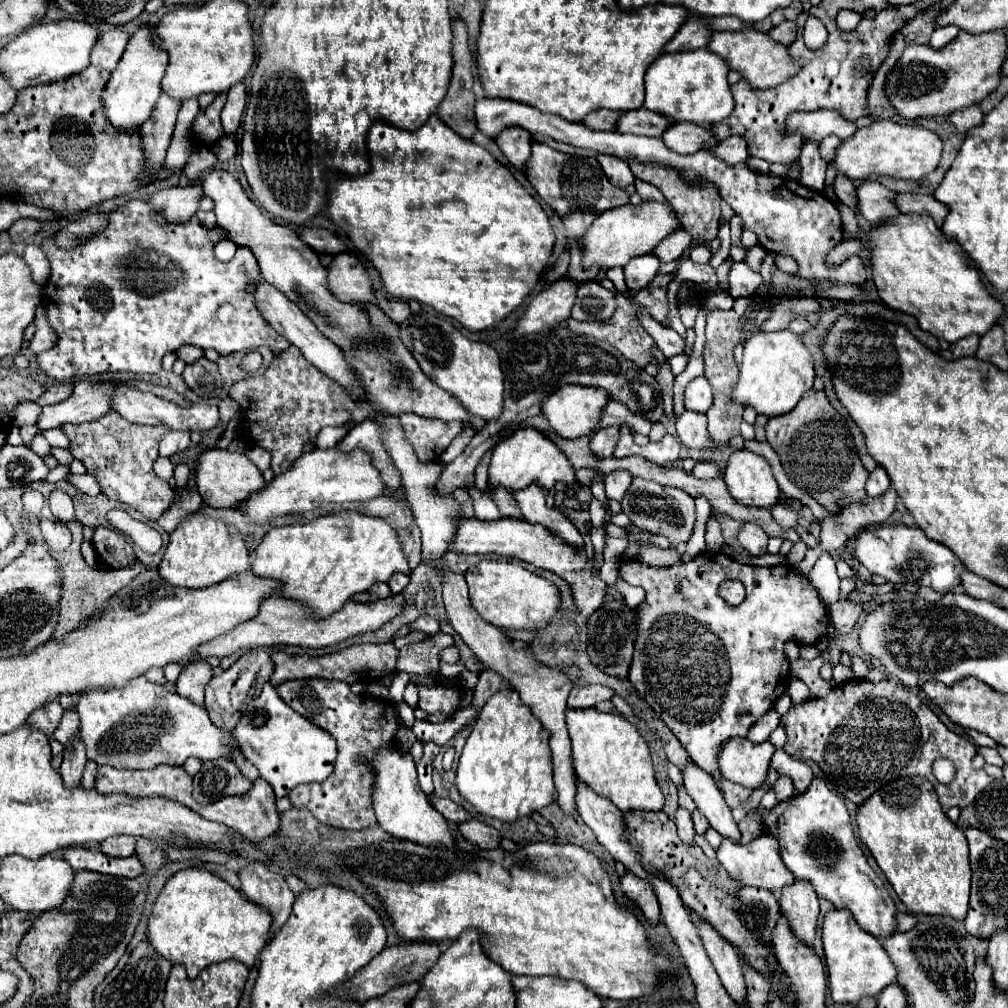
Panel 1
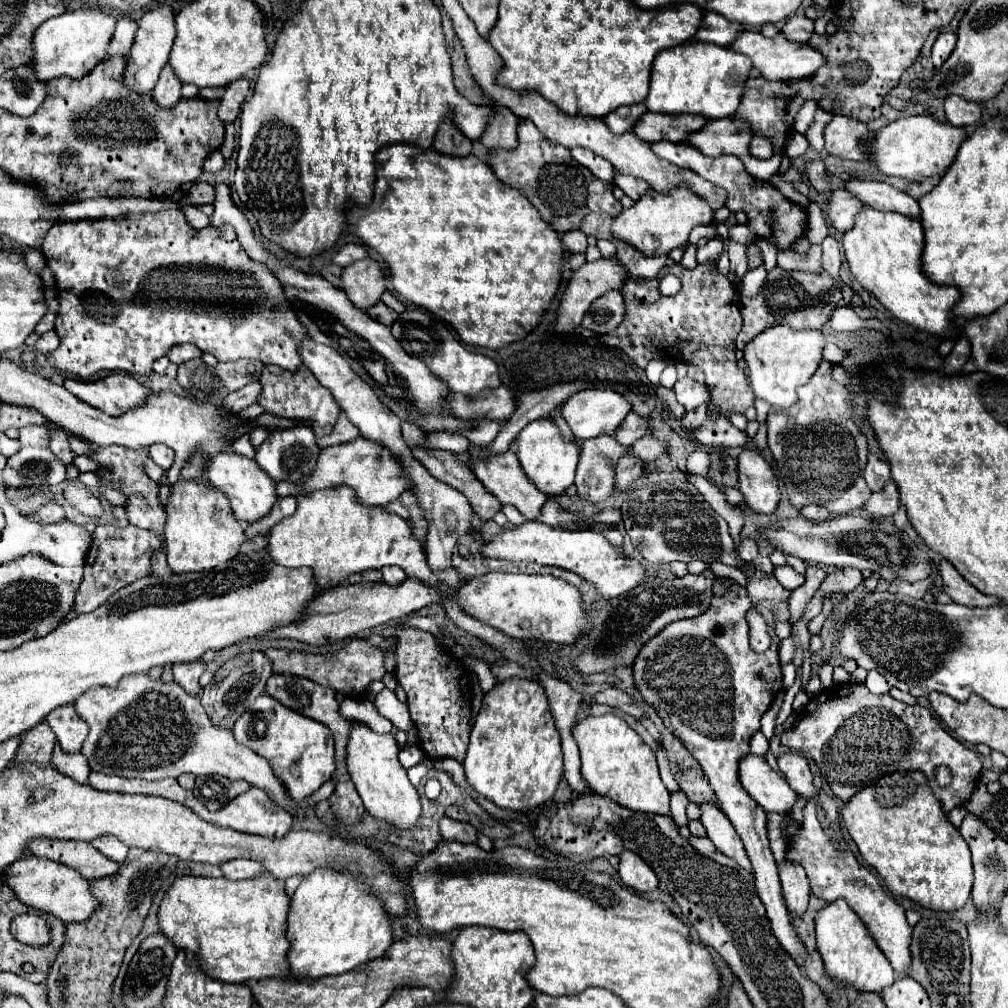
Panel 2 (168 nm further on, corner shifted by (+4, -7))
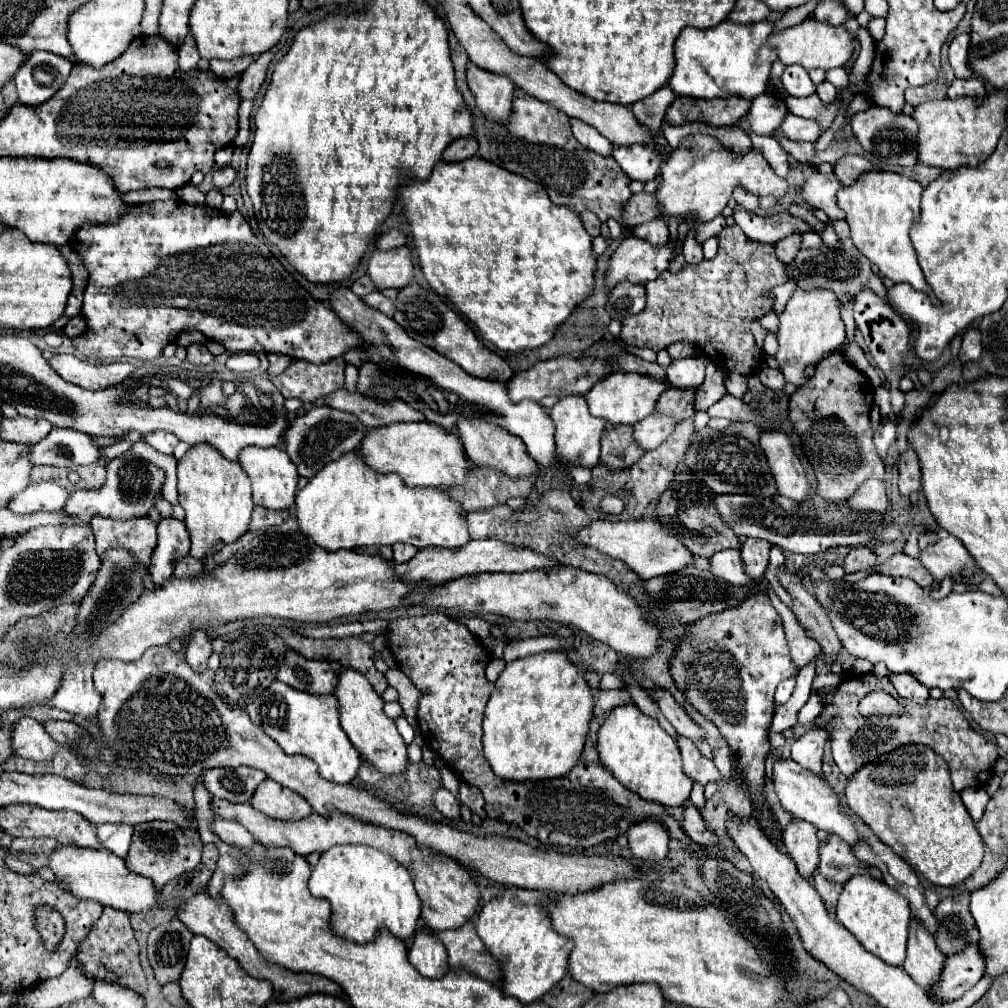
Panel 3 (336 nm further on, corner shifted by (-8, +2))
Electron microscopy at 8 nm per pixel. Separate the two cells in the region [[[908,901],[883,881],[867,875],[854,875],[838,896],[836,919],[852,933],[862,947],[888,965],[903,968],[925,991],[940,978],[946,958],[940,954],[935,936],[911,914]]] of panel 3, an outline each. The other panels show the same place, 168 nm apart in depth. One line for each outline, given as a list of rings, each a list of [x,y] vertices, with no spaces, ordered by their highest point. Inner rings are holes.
[[[854,875],[838,896],[836,919],[852,933],[862,947],[888,965],[902,968],[907,954],[908,925],[912,914],[908,901],[883,881],[867,875]]]
[[[911,917],[908,925],[907,954],[902,968],[925,991],[940,978],[946,958],[940,954],[935,936],[920,920]]]

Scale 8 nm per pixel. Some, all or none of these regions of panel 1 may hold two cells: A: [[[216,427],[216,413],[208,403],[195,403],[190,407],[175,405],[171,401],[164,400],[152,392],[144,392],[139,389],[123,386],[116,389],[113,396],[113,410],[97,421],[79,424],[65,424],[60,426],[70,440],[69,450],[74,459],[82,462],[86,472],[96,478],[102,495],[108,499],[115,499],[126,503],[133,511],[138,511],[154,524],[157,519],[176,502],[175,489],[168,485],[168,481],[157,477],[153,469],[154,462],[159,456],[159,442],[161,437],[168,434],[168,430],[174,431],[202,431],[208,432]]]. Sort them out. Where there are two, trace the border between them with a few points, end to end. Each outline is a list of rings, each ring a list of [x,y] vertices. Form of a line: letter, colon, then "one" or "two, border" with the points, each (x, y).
A: two, border (113, 410), (121, 414), (129, 422), (152, 425), (161, 424), (169, 429)

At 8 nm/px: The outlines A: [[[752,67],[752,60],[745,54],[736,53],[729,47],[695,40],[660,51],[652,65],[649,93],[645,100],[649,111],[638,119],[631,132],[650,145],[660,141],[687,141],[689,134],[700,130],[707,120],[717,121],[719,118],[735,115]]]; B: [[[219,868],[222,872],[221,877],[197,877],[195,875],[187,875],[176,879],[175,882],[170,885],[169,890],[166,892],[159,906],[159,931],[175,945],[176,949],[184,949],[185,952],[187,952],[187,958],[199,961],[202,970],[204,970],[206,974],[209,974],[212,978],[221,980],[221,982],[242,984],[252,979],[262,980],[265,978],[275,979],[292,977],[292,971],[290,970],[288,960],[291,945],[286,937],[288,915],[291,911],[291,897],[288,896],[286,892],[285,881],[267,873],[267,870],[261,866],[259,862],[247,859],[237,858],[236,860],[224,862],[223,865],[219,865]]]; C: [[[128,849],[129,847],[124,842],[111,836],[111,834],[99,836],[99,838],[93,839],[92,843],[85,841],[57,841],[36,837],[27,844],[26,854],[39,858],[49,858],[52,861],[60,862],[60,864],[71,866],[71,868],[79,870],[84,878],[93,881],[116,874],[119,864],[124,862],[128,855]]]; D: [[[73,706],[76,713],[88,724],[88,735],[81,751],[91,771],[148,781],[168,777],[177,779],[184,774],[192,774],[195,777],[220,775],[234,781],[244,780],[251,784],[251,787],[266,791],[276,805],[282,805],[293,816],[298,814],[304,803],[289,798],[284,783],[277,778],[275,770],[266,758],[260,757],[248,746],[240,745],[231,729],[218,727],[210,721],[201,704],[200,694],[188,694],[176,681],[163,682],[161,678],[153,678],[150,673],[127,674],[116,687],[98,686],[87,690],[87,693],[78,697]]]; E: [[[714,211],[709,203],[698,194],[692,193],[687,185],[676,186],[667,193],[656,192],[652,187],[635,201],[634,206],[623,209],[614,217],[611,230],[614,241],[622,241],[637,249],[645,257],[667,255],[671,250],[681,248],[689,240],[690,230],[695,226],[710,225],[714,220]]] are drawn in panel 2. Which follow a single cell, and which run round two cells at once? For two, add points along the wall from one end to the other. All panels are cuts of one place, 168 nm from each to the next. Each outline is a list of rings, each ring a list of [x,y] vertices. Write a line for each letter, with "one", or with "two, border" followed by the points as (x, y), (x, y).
A: two, border (649, 111), (673, 114), (695, 113), (701, 115), (706, 120)
B: two, border (266, 873), (243, 879), (230, 879), (222, 875)
C: two, border (90, 843), (104, 855), (118, 865)
D: one
E: one

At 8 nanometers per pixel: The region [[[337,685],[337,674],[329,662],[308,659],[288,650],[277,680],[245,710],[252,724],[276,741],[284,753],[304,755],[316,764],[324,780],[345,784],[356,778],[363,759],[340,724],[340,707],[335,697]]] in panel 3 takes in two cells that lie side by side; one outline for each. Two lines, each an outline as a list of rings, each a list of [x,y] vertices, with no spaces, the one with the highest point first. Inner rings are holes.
[[[288,650],[277,673],[277,680],[303,693],[335,695],[337,674],[329,662],[312,660]]]
[[[275,680],[245,710],[252,724],[276,741],[284,753],[304,755],[316,764],[318,774],[324,780],[345,784],[352,783],[356,778],[363,759],[342,729],[339,708],[335,695],[303,693]]]

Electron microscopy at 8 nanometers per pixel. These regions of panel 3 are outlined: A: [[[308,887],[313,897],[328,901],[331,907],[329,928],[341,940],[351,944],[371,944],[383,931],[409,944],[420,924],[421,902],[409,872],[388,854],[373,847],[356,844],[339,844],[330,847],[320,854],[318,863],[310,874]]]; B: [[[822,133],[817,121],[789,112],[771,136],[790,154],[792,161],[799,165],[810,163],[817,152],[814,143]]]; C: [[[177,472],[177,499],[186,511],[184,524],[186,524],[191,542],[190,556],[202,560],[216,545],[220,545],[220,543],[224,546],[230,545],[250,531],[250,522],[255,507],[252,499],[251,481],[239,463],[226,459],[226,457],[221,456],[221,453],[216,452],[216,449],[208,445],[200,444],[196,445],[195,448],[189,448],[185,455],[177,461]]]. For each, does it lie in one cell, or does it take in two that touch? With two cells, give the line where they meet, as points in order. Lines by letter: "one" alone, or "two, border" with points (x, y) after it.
A: one
B: two, border (774, 133), (785, 139), (810, 141), (813, 143)
C: one

